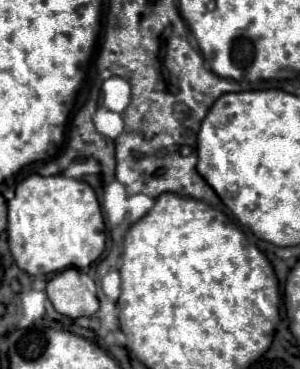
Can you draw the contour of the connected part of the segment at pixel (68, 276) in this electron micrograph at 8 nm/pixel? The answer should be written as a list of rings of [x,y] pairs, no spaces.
[[[65,269],[47,283],[47,297],[53,307],[67,317],[89,317],[99,309],[95,281],[77,271]]]

